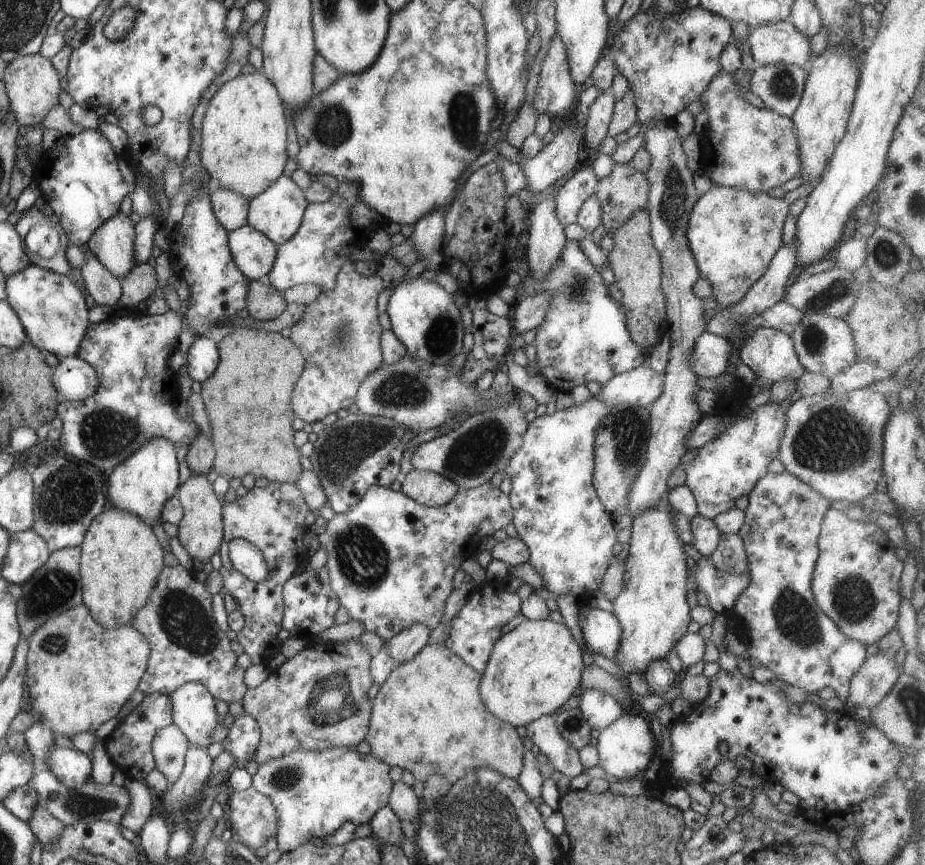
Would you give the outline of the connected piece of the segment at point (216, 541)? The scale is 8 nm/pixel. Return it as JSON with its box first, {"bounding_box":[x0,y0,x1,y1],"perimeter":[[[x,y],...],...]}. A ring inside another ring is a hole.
{"bounding_box":[176,473,223,563],"perimeter":[[[190,473],[183,484],[176,488],[177,498],[180,500],[183,514],[177,524],[177,535],[179,544],[191,559],[197,559],[201,563],[209,560],[210,556],[218,552],[223,534],[222,504],[212,489],[205,475]]]}

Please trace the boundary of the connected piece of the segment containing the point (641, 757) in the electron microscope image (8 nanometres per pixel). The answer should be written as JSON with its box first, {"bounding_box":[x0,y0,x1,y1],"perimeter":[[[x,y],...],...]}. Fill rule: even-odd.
{"bounding_box":[596,713,655,781],"perimeter":[[[623,713],[599,731],[596,746],[598,765],[608,774],[610,780],[627,781],[630,778],[638,778],[652,760],[654,748],[655,740],[651,735],[649,720]]]}

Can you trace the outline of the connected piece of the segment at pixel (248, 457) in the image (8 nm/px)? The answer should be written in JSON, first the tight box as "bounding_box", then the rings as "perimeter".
{"bounding_box":[200,329,304,483],"perimeter":[[[262,329],[236,330],[216,345],[219,355],[217,370],[200,384],[200,395],[210,424],[209,438],[214,448],[212,469],[228,480],[252,474],[255,479],[263,477],[278,483],[294,483],[303,469],[299,465],[299,448],[295,447],[292,439],[291,421],[295,414],[291,412],[289,396],[304,369],[303,355],[291,339]]]}

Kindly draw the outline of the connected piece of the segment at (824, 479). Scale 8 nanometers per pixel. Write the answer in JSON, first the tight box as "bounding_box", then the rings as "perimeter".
{"bounding_box":[778,388,891,502],"perimeter":[[[862,388],[840,393],[828,390],[800,397],[784,413],[785,424],[778,446],[784,471],[827,500],[859,502],[875,490],[882,476],[882,436],[891,414],[884,395]]]}

